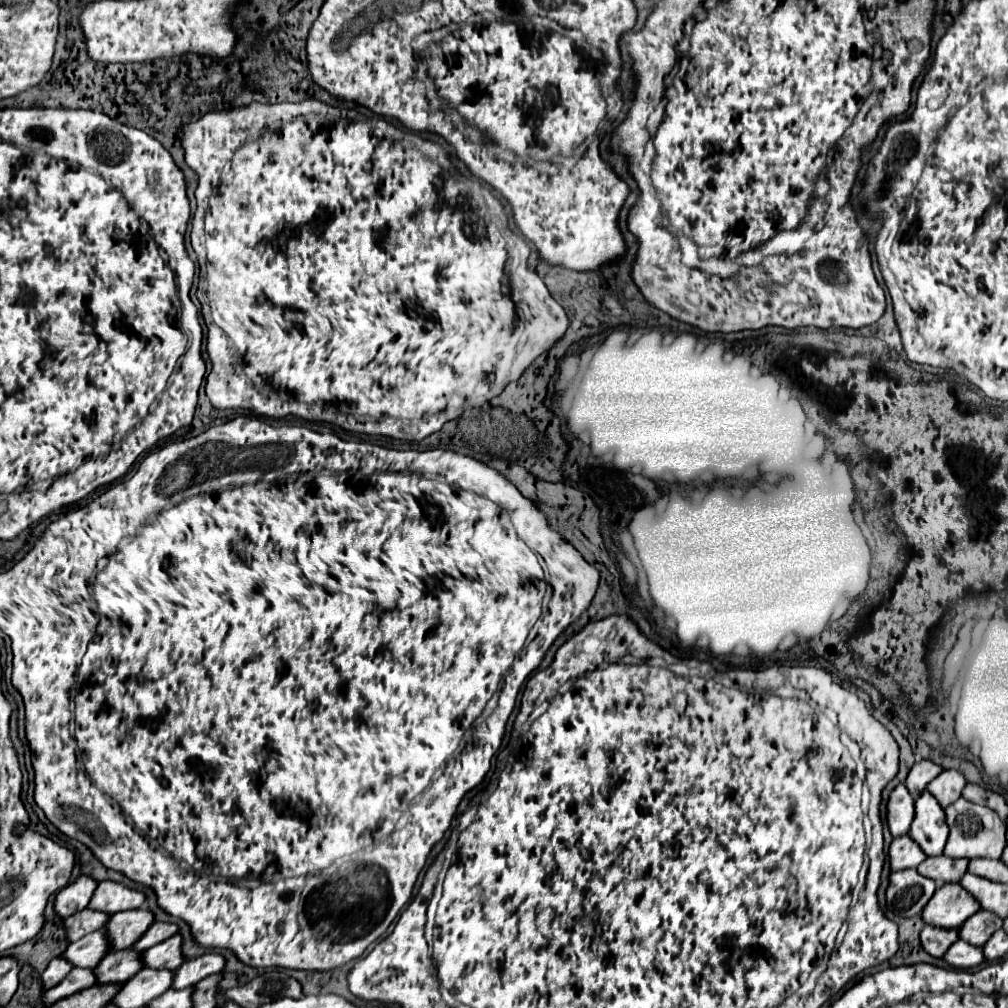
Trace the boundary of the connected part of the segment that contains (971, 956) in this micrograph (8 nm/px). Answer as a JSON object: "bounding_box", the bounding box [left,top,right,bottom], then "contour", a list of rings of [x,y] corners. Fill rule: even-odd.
{"bounding_box":[942,941,984,969],"contour":[[[956,941],[950,945],[950,949],[944,953],[942,957],[948,965],[952,967],[960,967],[960,969],[970,969],[970,967],[976,967],[984,961],[984,955],[982,955],[982,949],[978,947],[970,947],[970,943],[962,943],[962,941]]]}

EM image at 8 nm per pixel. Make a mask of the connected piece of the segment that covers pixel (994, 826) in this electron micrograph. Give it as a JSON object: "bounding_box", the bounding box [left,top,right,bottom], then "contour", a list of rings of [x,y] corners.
{"bounding_box":[944,797,1006,859],"contour":[[[960,797],[952,805],[948,805],[944,809],[944,813],[946,813],[946,823],[950,827],[950,835],[948,835],[948,843],[946,843],[944,851],[958,851],[956,855],[950,855],[950,857],[1000,859],[1002,849],[1006,847],[1006,837],[1004,837],[1006,825],[994,811],[990,811],[982,805],[974,805],[970,801],[966,801],[964,797]]]}

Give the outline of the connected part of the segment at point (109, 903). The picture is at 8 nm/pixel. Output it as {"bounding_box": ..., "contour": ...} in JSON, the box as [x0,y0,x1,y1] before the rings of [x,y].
{"bounding_box":[88,881,146,915],"contour":[[[102,881],[102,883],[98,883],[98,889],[94,891],[94,897],[90,899],[88,907],[94,911],[114,915],[118,911],[142,907],[144,899],[146,897],[140,891],[128,889],[120,883],[114,883],[114,881]]]}

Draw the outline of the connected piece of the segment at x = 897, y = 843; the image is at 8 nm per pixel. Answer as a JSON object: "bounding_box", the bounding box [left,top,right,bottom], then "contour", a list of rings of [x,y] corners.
{"bounding_box":[888,835,926,871],"contour":[[[908,835],[896,837],[890,843],[888,857],[890,857],[890,871],[902,871],[902,869],[918,867],[918,863],[922,863],[926,859],[924,851]]]}

